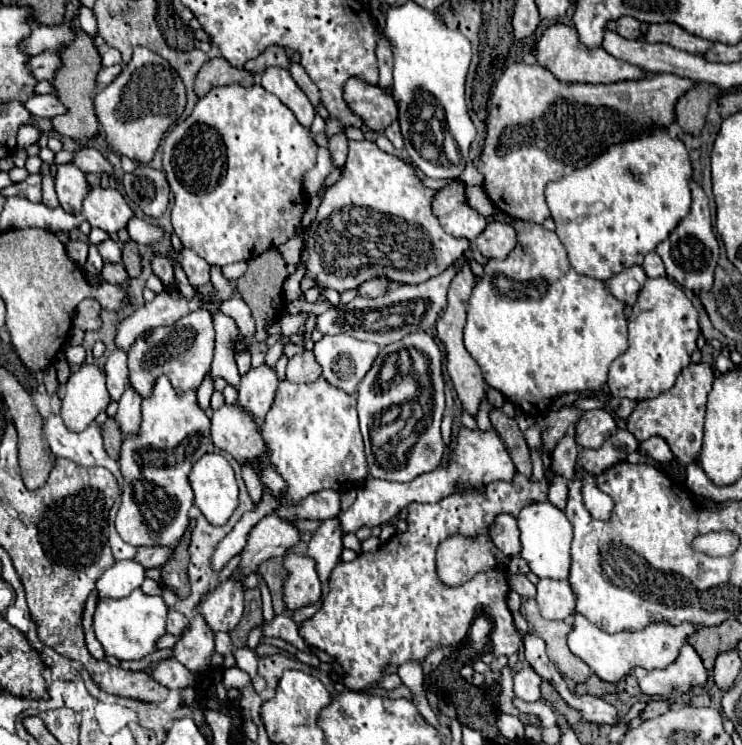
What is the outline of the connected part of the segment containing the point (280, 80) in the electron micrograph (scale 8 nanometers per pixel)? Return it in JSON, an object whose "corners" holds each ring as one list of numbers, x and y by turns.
{"corners":[[266,67,262,73,260,85,266,91,274,93,288,109,292,109,292,113,302,123,302,127,310,127,316,111,314,111,312,103,308,101,308,97,304,95,304,91,296,85,296,81,292,79,288,69]]}

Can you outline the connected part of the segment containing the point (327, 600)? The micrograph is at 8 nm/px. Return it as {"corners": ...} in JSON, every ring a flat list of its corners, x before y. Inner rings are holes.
{"corners":[[516,473,514,481,512,481,510,485,504,485,502,481,500,481,500,483,490,483,490,485,484,489,484,493,482,493,482,491,480,491,480,493,470,493,470,491,468,491,468,493,452,493,452,495,440,499,438,503,410,503,410,505,408,505,408,531,406,531,406,533,394,535,388,543,382,545,382,549,378,549,378,551,374,551,374,553,360,553,354,561,350,561,350,563,342,561,342,563,338,563,338,565,334,567,332,577,330,577,330,593,324,597,322,607,320,607,310,619,306,619,304,623,298,625,300,637,302,637,308,645,318,647,318,649,326,651,328,655,332,655,332,657,342,665,342,669,344,669,344,679,342,679,344,687,346,687,346,689,354,689,354,691,374,689,374,687,384,679,384,669,386,669,386,665,402,665,406,663,406,661,410,661,410,659,422,661,422,659,430,653,430,649,434,649,434,647,444,647,444,637,446,637,446,641,450,641,450,639,448,639,448,633,450,633,450,631,454,633,454,617,476,617,476,615,480,615,480,613,488,615,490,621,492,621,492,641,490,641,490,651,492,651,496,657,498,657,498,655,514,655,514,653,518,653,522,641,520,641,520,637,518,637,518,633,516,633,516,629,514,629,512,613,510,613,508,607,506,607,506,593,510,591,510,587,508,587,508,577,506,577,506,569,494,569,494,571,478,573,478,575,474,575,470,581,466,581,464,585,458,585,458,587,446,587,446,585,438,579,436,565,434,565,434,555,436,555,438,543,440,543,442,539,446,539,448,535,460,533,460,535,470,535,470,537,474,537,474,535,478,535,478,533,488,533,488,525,494,521,494,517,496,517,498,513,510,513,510,515,516,517,518,511,520,511,524,505,528,505,528,503,532,503,532,501,546,501,546,493,548,493,548,483,546,483,546,481,532,483,528,477],[430,615,448,615,446,621,440,625,440,631,436,633,436,639,430,639,430,631,428,631,428,629,430,629]]}

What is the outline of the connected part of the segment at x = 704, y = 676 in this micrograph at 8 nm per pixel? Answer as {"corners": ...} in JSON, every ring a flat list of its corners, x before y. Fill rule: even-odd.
{"corners":[[688,643,682,647,680,657,670,667,654,671,636,667,634,675,642,693,650,697,686,693,692,687,704,687,708,681,708,671,702,665,702,659,698,659,698,653]]}

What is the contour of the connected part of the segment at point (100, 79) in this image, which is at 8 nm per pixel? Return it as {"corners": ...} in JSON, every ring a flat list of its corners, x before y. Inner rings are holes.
{"corners":[[120,65,102,67,102,69,98,71,98,75,96,75,96,85,98,85,98,87,106,87,106,85,110,85,110,83,116,79,116,75,118,75,120,71,122,71]]}

